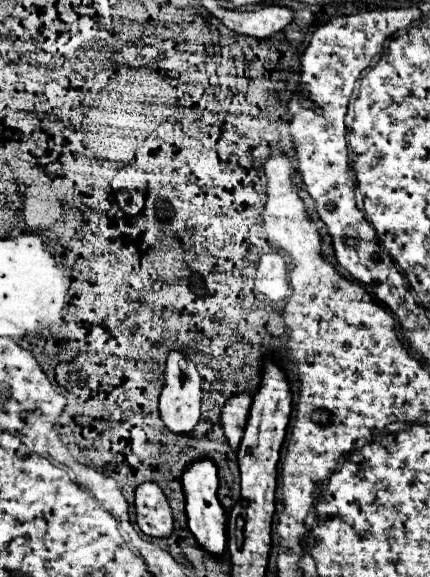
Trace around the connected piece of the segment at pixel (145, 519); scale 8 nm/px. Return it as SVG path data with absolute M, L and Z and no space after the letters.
M142 482L136 488L136 522L148 536L168 536L174 528L172 510L156 482Z

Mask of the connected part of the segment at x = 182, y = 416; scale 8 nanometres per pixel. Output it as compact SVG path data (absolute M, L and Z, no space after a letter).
M170 350L164 368L164 388L160 392L160 416L164 424L178 434L188 434L200 420L200 374L190 356L182 350Z

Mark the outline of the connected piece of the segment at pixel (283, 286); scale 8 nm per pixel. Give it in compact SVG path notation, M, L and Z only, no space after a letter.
M270 252L260 258L256 272L256 290L258 294L262 294L272 302L286 300L286 296L290 294L290 284L288 284L288 262L282 254Z

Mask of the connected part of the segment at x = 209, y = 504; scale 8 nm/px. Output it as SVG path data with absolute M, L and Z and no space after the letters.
M198 458L190 462L182 472L182 488L186 496L186 516L188 528L196 536L198 544L202 544L210 554L220 556L226 548L226 514L218 502L218 468L210 458Z

